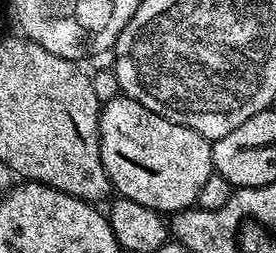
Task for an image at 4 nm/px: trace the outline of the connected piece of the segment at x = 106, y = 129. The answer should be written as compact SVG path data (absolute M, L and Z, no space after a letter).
M122 93L116 94L116 96L116 99L111 99L108 103L106 100L106 102L102 104L99 113L99 148L101 149L101 165L105 165L105 173L109 177L112 188L114 188L122 198L132 199L160 213L174 213L188 210L188 208L195 203L197 193L201 193L201 185L205 185L205 181L209 181L209 177L213 173L213 168L211 166L211 143L201 133L197 133L185 125L177 125L173 121L169 121L165 117L161 117L149 109L145 109L145 105L141 105L135 99L128 99L127 96Z

